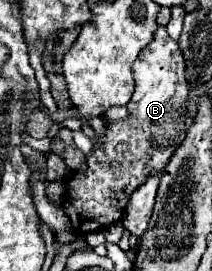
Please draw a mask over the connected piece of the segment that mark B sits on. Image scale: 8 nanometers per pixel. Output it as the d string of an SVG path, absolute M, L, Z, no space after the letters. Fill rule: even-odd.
M165 26L157 28L153 42L149 42L149 46L137 56L137 62L133 62L133 76L135 92L127 104L131 112L129 118L115 122L103 118L107 126L107 134L101 138L103 148L95 144L93 156L87 158L87 170L75 172L73 180L67 182L63 208L77 234L95 232L119 222L131 192L141 186L149 174L161 172L167 166L173 150L181 144L193 122L185 106L189 94L185 58ZM99 150L103 154L99 154Z

